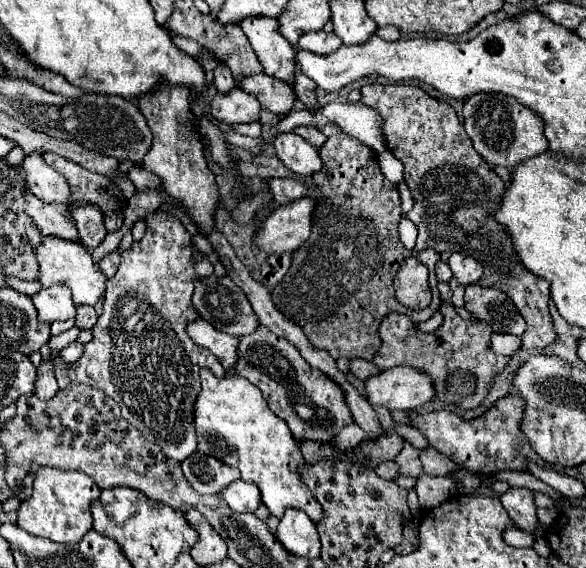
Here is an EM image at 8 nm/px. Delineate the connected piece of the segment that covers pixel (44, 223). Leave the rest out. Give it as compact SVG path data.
M28 192L26 212L32 216L32 220L36 222L36 226L40 228L40 232L44 236L58 236L58 238L82 244L78 230L76 230L76 224L72 220L72 212L66 206L44 204L42 200L36 200L36 196L32 196Z

